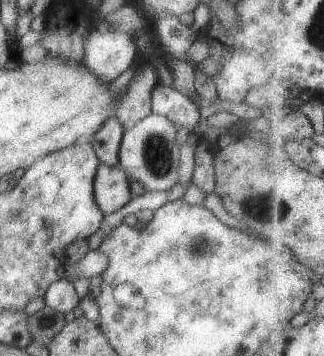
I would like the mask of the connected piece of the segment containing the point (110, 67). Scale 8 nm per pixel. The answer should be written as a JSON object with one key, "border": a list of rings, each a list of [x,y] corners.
{"border":[[[90,30],[84,42],[82,62],[98,84],[109,84],[136,60],[134,39],[124,33]]]}

